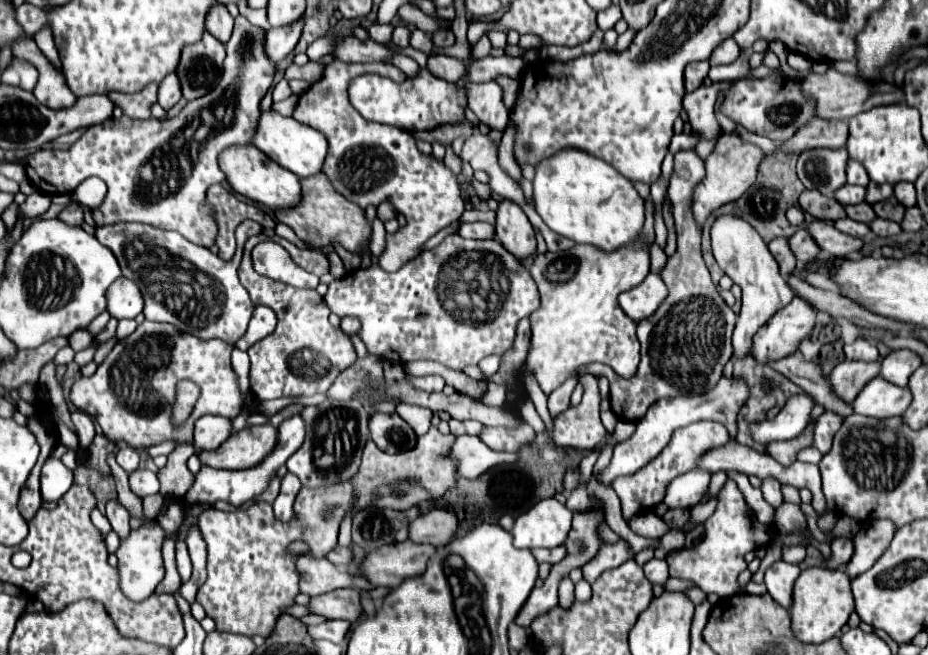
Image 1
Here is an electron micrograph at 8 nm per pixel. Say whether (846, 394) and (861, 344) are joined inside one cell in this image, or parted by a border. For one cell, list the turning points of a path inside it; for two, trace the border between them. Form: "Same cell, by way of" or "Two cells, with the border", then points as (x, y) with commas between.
Two cells, with the border (846, 360), (875, 362), (880, 357)

